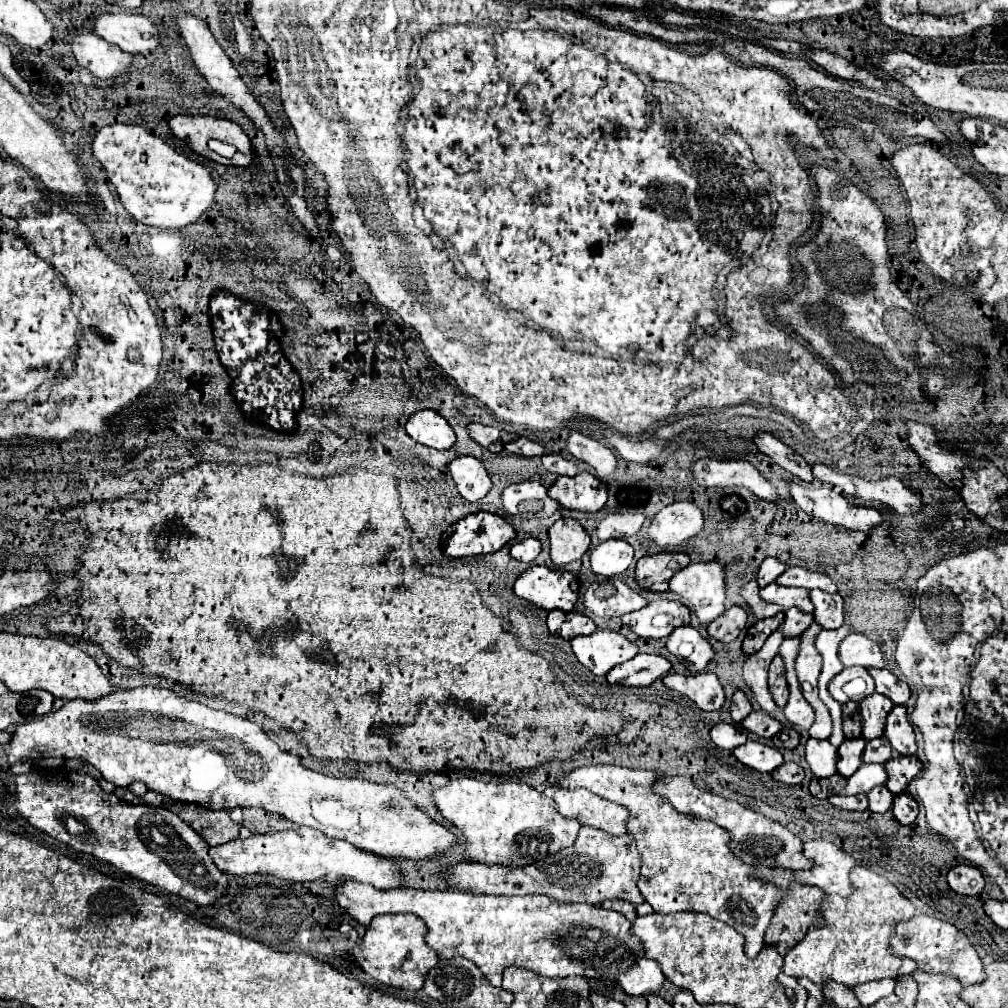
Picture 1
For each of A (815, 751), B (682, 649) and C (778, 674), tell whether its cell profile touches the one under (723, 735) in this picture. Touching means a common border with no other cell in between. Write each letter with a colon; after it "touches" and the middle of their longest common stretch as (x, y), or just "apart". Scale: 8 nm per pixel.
A: apart
B: apart
C: apart

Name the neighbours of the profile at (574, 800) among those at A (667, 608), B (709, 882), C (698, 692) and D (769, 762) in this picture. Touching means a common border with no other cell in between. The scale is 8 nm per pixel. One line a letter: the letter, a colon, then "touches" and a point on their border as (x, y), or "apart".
A: apart
B: touches (604, 798)
C: apart
D: apart

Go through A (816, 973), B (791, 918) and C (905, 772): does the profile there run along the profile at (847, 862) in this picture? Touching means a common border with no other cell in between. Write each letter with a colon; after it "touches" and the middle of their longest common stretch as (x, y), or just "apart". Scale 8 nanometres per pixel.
A: touches (852, 884)
B: touches (810, 884)
C: apart

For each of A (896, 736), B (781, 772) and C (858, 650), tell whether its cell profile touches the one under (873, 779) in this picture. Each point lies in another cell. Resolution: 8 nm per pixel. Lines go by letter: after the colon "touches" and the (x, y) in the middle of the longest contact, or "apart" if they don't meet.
A: apart
B: apart
C: apart

